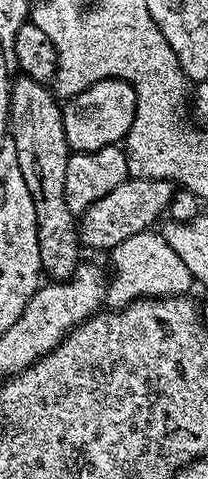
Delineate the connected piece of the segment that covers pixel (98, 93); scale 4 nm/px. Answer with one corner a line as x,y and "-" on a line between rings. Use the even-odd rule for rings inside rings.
98,80
83,92
73,93
67,104
61,105
64,138
71,153
104,150
104,146
121,145
132,118
136,118
136,90
127,80

